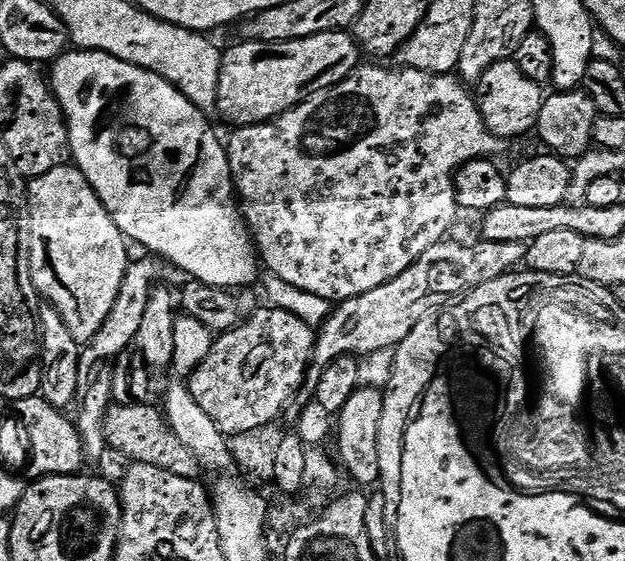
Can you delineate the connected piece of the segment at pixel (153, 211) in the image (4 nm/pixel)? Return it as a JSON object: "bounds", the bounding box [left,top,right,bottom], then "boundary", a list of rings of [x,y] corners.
{"bounds":[48,50,260,290],"boundary":[[[67,50],[53,61],[51,72],[48,72],[48,83],[54,92],[54,97],[60,102],[62,113],[66,116],[66,129],[70,131],[70,155],[73,163],[88,178],[92,190],[100,198],[100,202],[108,210],[112,222],[122,231],[127,241],[139,244],[146,248],[147,253],[157,254],[167,265],[175,264],[182,272],[187,272],[190,280],[199,280],[201,284],[207,284],[213,288],[229,288],[237,290],[239,288],[250,288],[259,279],[260,257],[254,247],[254,242],[250,234],[250,229],[246,226],[246,221],[236,203],[236,189],[232,170],[230,169],[230,157],[225,143],[218,141],[218,136],[214,133],[212,125],[206,121],[207,113],[203,109],[197,108],[185,94],[176,87],[169,84],[160,74],[144,70],[135,64],[124,62],[107,52],[73,52]]]}

